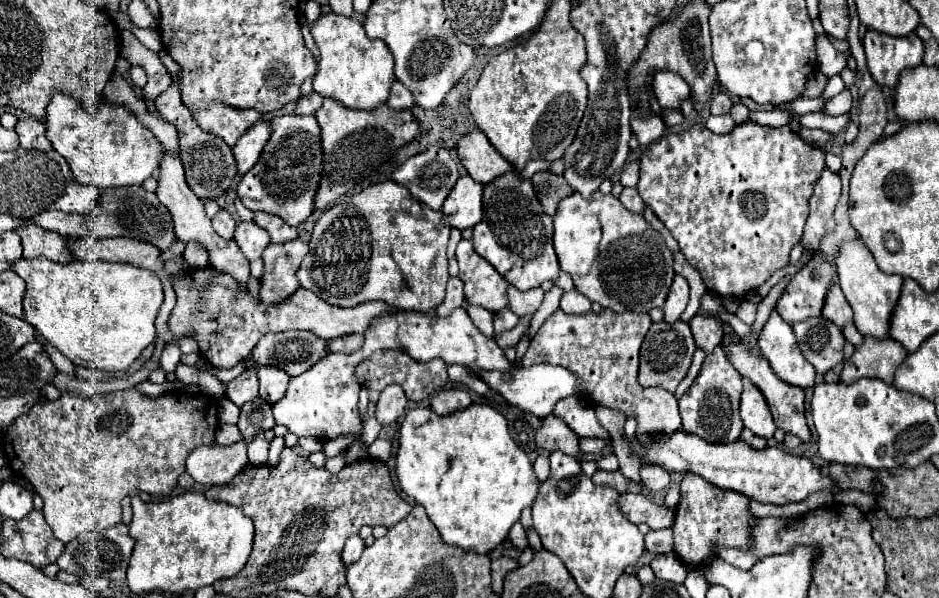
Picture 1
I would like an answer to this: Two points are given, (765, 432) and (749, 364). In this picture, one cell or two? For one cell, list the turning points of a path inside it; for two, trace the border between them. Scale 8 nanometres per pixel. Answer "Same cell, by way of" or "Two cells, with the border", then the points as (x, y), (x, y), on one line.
Two cells, with the border (742, 378), (749, 379), (749, 381), (757, 385), (758, 390), (762, 391), (775, 420), (775, 425), (778, 428)

